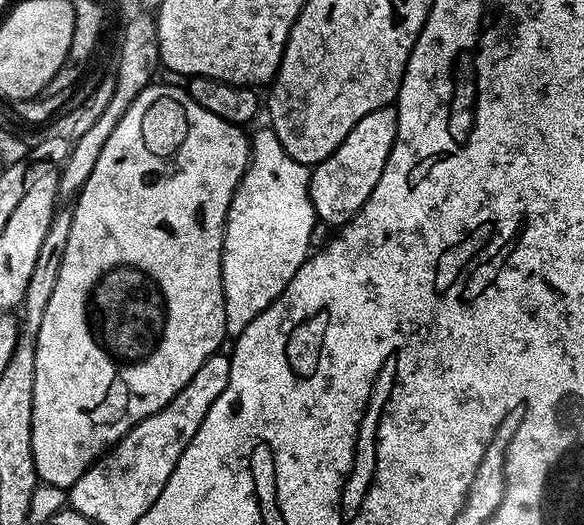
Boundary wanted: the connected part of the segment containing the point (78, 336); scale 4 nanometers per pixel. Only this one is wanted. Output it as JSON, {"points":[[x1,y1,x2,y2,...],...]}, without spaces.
{"points":[[159,81,153,82,122,113,122,121,114,125,114,133,106,140,106,146,94,165,94,173,75,196,76,207,71,208,72,224,70,241,66,241,66,253,62,253,62,269,58,269,58,281,54,293,50,293,50,305,42,317,42,325,36,338,36,360,34,361,34,413,32,414,32,448,36,478,41,484,71,489,74,481,86,473,97,459,112,450,115,443,138,421,158,413,198,373,198,369,211,355,217,354,226,340,226,305,224,304,224,223,228,220,228,206,232,194,242,181,248,167,250,139,245,128,238,123,222,121,214,113,202,109,183,86,167,87]]}

